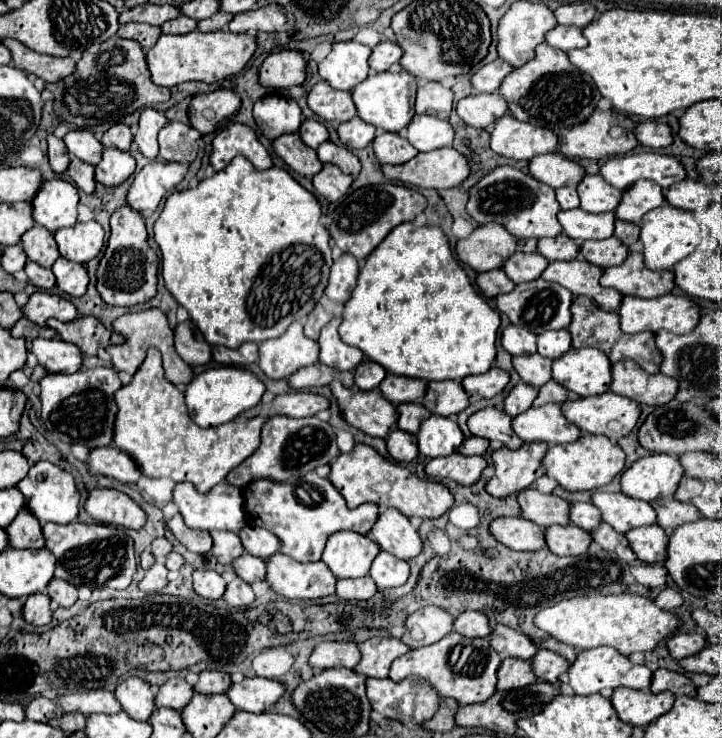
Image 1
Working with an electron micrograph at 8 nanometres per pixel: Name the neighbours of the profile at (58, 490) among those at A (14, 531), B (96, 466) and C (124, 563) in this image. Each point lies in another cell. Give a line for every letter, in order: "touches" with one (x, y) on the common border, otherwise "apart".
A: touches (33, 515)
B: apart
C: touches (58, 523)

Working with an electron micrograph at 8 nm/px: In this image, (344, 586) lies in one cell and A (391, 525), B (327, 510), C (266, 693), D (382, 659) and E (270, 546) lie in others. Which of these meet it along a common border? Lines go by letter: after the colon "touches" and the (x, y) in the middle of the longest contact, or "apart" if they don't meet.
A: apart
B: apart
C: apart
D: apart
E: apart

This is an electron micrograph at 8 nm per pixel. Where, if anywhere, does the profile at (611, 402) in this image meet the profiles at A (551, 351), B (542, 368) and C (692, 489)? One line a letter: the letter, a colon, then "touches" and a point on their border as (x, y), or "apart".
A: apart
B: apart
C: apart

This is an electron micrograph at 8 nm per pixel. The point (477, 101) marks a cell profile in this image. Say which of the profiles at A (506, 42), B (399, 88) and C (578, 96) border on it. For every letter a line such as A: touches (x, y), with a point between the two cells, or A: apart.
A: apart
B: apart
C: touches (504, 99)

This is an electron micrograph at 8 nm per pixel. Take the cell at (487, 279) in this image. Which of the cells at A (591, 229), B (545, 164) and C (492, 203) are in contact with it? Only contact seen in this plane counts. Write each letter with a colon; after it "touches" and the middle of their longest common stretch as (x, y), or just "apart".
A: apart
B: apart
C: apart

